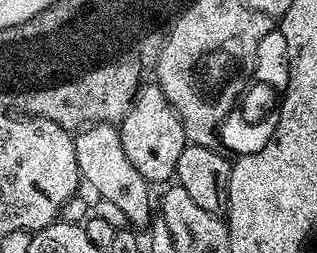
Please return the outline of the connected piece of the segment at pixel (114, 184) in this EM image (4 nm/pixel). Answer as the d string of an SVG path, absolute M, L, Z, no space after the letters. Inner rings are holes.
M92 124L74 136L76 148L76 162L78 175L86 180L127 220L125 222L131 229L141 230L149 225L152 219L150 213L150 188L151 181L145 180L128 162L128 154L124 154L121 131L114 124Z

